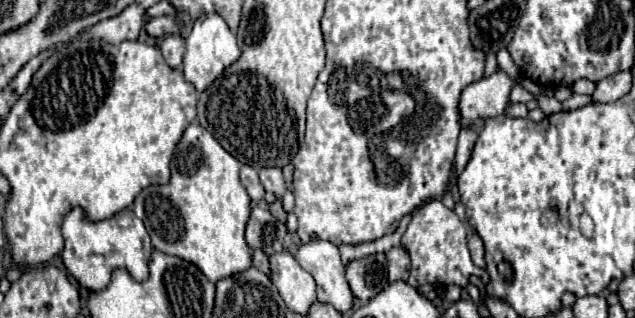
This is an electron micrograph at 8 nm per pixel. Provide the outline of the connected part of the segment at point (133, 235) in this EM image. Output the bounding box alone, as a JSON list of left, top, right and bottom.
[62,208,152,290]

